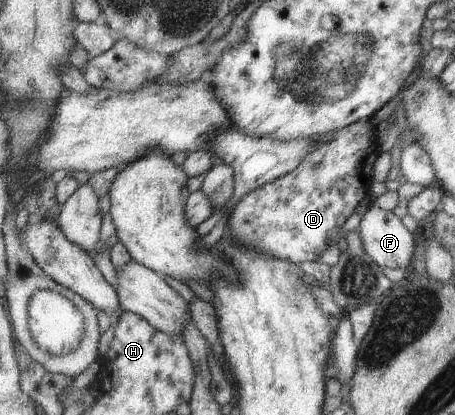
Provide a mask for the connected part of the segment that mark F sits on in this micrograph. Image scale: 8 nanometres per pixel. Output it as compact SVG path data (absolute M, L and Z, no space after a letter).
M375 204L367 206L361 214L359 227L357 228L363 251L381 268L403 269L410 265L412 257L412 234L400 223L392 211L380 209Z

